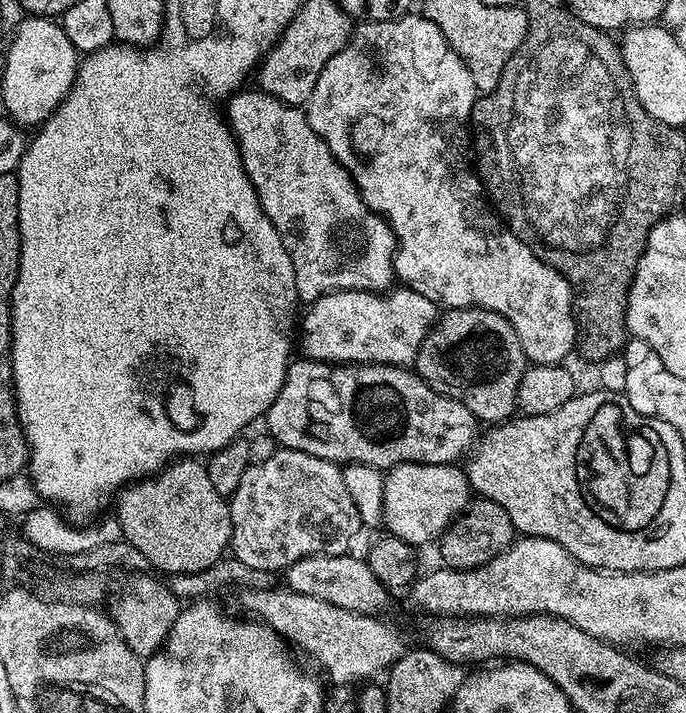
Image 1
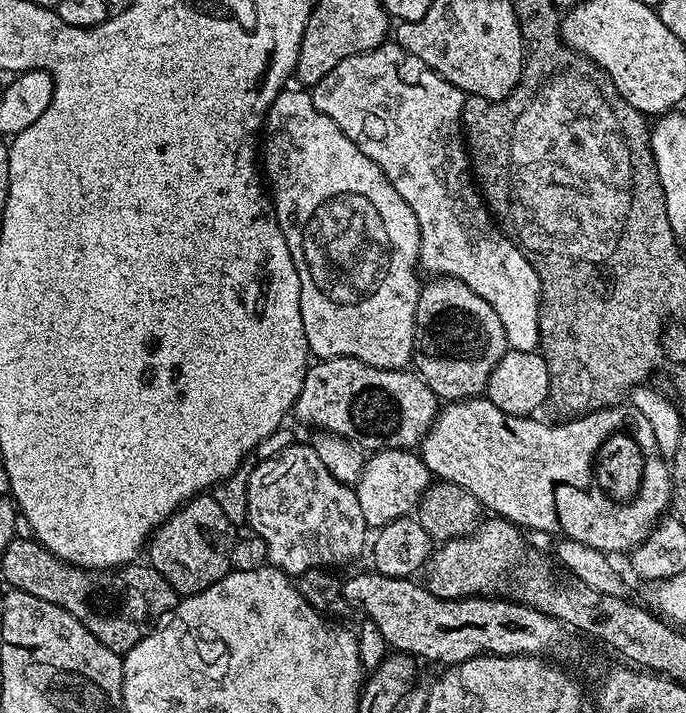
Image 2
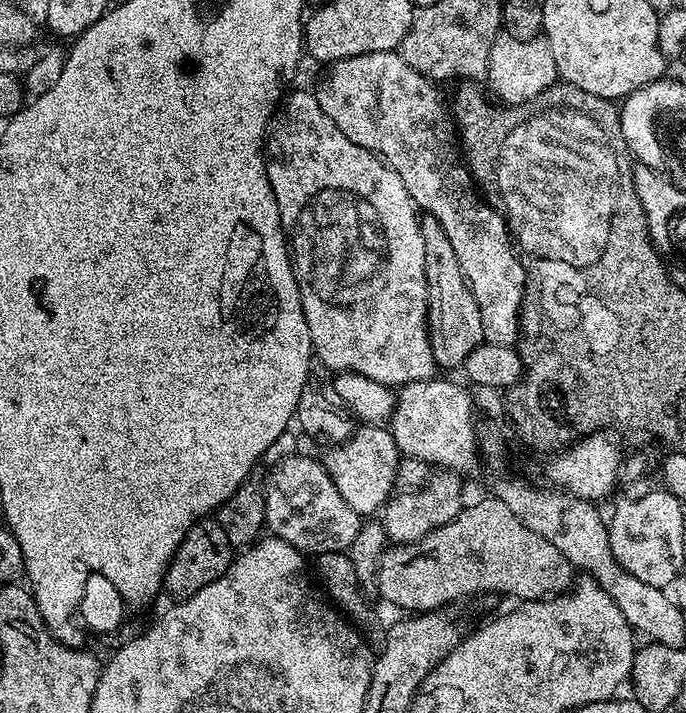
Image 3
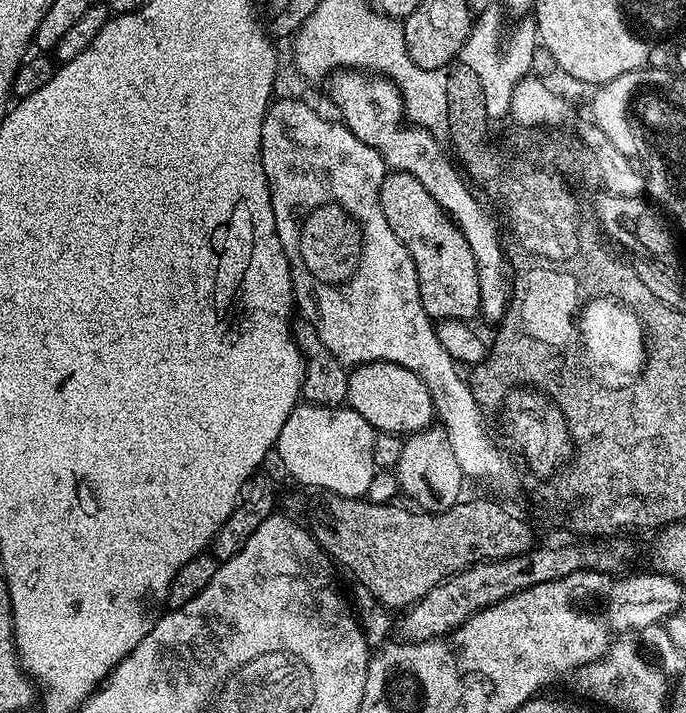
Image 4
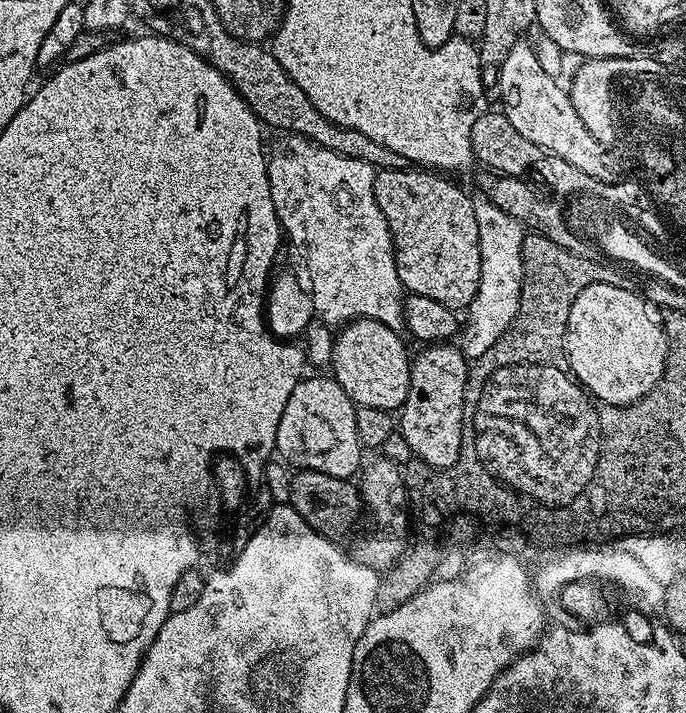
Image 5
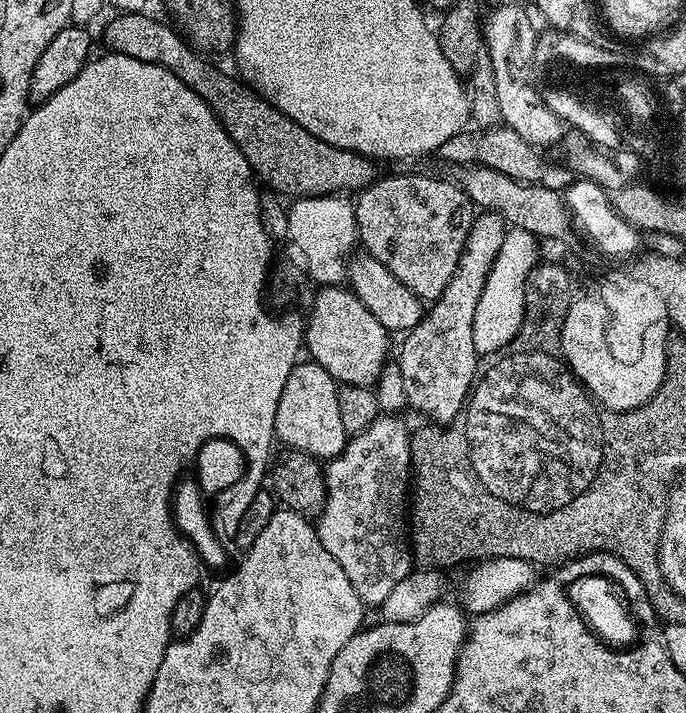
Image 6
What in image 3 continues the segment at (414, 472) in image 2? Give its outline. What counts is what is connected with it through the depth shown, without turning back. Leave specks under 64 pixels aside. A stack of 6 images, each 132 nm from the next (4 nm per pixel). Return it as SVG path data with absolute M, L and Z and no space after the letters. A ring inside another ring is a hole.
M360 426L353 431L352 436L341 444L331 445L328 453L322 456L322 463L339 494L346 500L346 505L357 512L361 518L372 518L383 509L388 502L388 497L393 495L396 487L396 475L402 459L398 446L394 442L391 431L384 426Z

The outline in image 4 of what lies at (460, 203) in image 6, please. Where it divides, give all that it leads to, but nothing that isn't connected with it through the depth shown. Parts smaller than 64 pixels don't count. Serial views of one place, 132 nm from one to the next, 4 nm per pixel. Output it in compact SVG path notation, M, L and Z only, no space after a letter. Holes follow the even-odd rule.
M389 171L382 182L380 191L382 214L390 222L390 230L410 250L414 258L414 270L418 270L418 290L422 306L433 321L477 319L480 311L480 287L478 266L470 242L462 234L448 212L434 200L430 190L405 172Z

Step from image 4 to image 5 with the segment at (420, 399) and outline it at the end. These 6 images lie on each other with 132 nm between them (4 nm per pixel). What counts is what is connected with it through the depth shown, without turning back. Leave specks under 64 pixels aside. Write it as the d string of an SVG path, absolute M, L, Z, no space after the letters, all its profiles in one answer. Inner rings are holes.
M354 320L335 333L332 341L331 375L346 390L352 403L395 413L406 402L410 390L410 352L404 349L401 333L377 320Z

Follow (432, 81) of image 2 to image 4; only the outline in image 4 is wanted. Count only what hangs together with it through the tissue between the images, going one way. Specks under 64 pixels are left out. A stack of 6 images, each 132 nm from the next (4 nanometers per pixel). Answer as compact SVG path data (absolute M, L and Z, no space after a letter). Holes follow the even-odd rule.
M340 70L331 77L330 83L332 83L332 104L340 111L339 119L342 123L362 142L366 142L366 146L378 150L378 154L391 171L405 172L414 178L418 178L418 182L422 182L422 186L426 186L426 190L430 190L434 200L448 212L448 217L460 227L466 242L470 242L470 250L474 250L474 258L478 266L478 286L480 287L479 315L481 317L485 316L492 323L492 326L499 325L500 320L508 310L510 276L506 271L506 248L502 243L502 236L500 240L500 232L496 229L496 224L492 221L491 214L484 209L485 201L483 199L480 201L468 189L468 186L470 187L469 181L457 168L453 157L451 155L448 157L444 153L443 146L436 141L439 139L429 132L428 129L418 128L406 119L404 115L404 98L400 94L400 88L393 80L386 76L369 74L359 70Z

